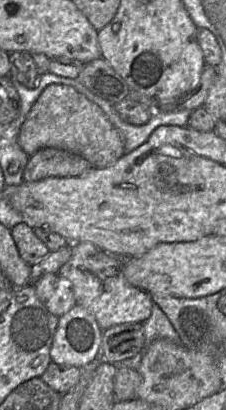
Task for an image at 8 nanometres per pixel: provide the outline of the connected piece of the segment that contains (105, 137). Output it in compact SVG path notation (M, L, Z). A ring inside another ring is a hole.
M51 84L42 91L20 128L18 144L30 156L47 147L62 149L82 156L96 168L107 167L125 154L122 133L102 109L64 84Z

